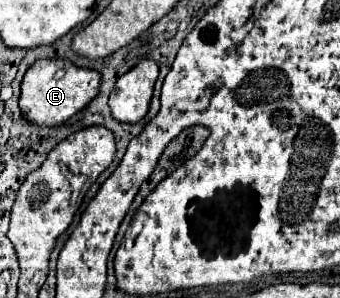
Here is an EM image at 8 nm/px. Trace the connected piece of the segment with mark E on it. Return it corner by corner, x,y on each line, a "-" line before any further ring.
39,59
35,61
21,83
19,107
21,113
37,125
61,125
77,111
81,111
99,91
101,75
95,69
83,69
67,59

